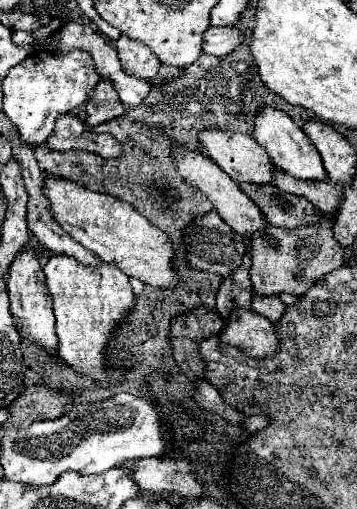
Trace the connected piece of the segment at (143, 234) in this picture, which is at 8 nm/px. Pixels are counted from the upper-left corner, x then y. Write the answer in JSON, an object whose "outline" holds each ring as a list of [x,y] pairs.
{"outline":[[[44,178],[44,194],[52,204],[56,222],[80,244],[100,256],[102,262],[114,262],[126,276],[138,278],[156,288],[174,288],[180,284],[174,270],[174,248],[170,238],[138,214],[128,202],[114,196],[92,192],[64,178]]]}

